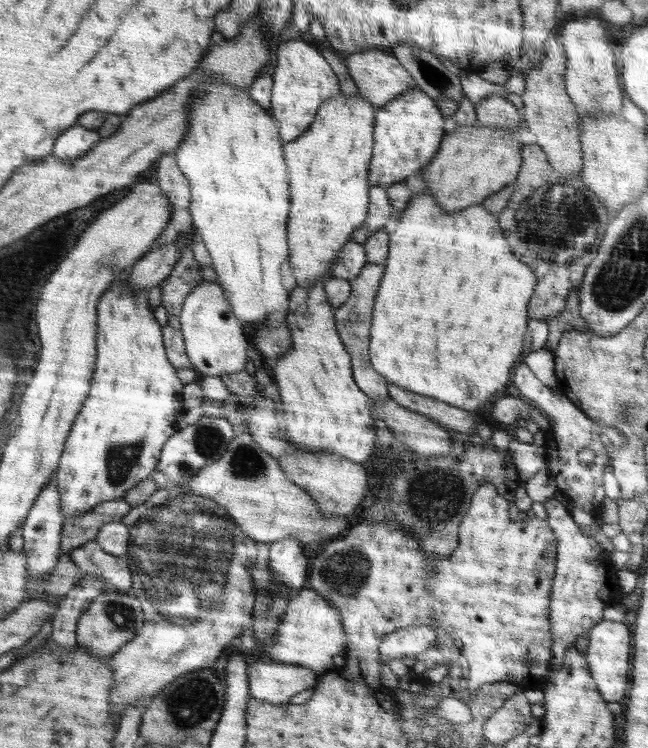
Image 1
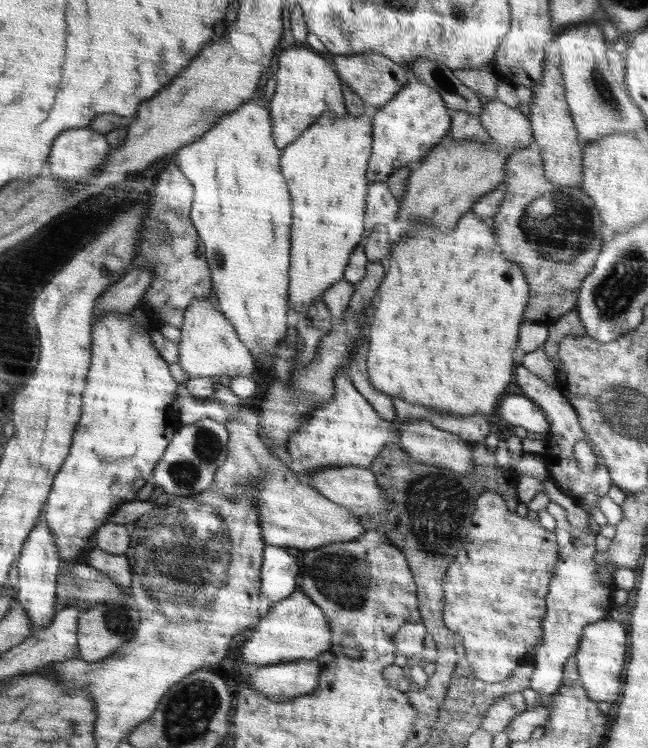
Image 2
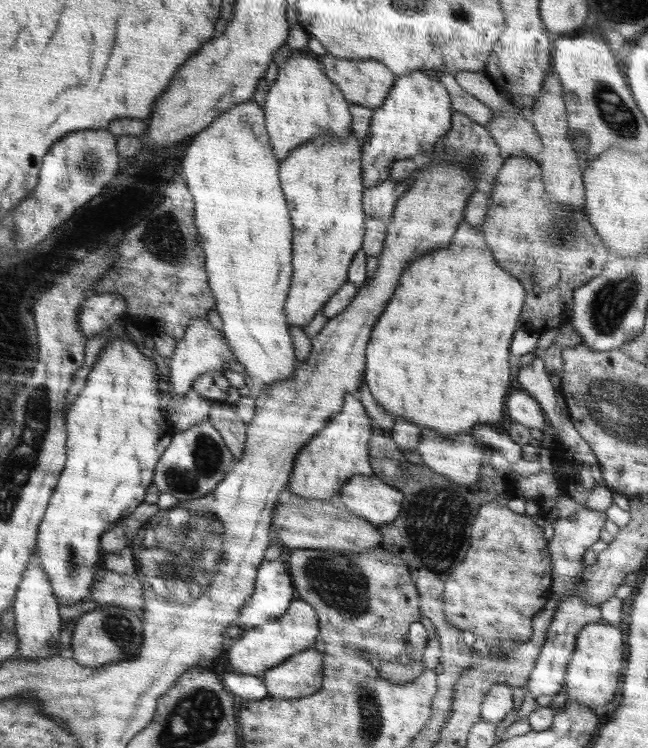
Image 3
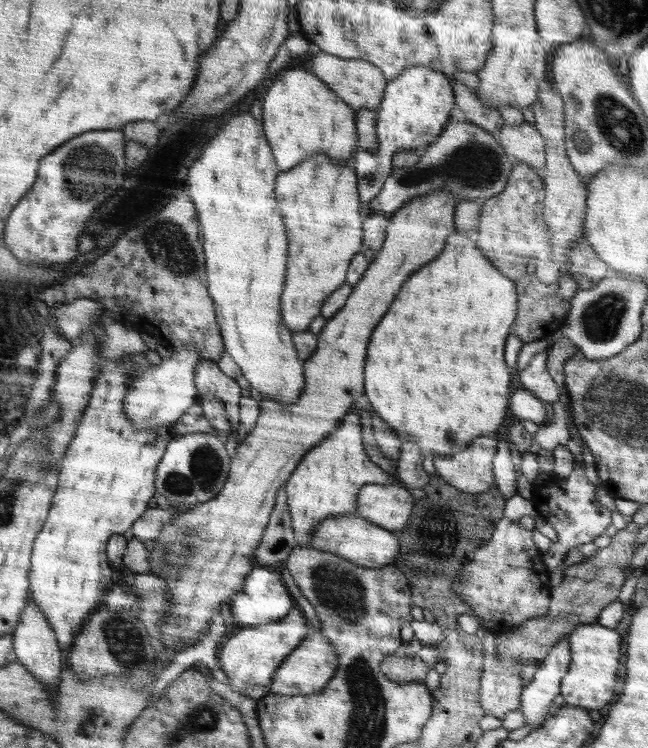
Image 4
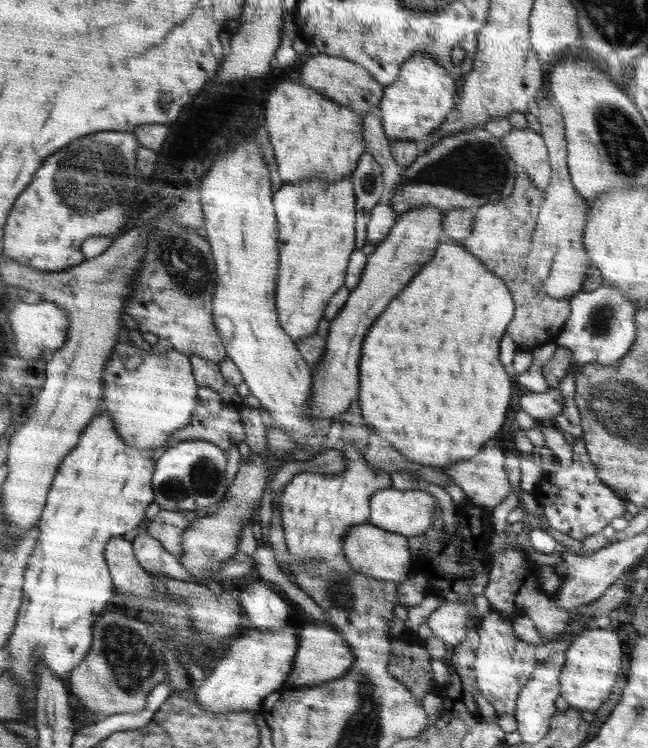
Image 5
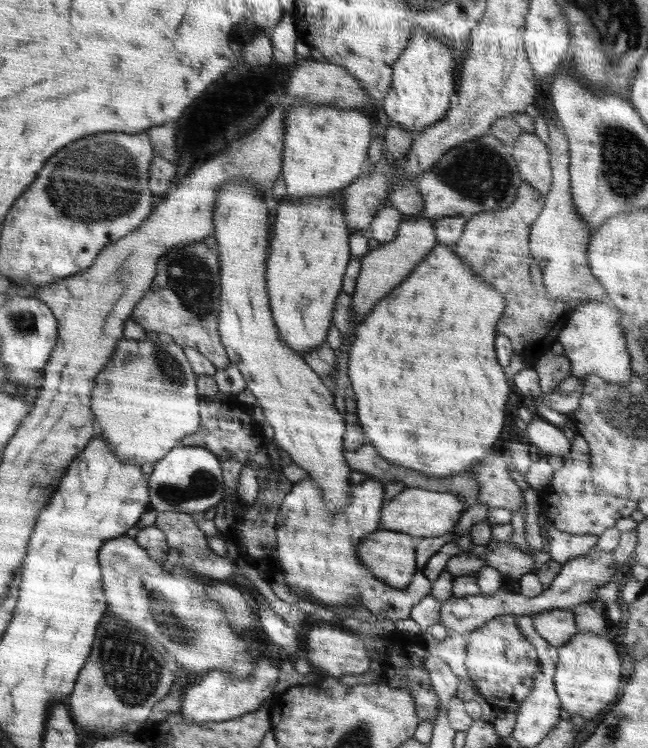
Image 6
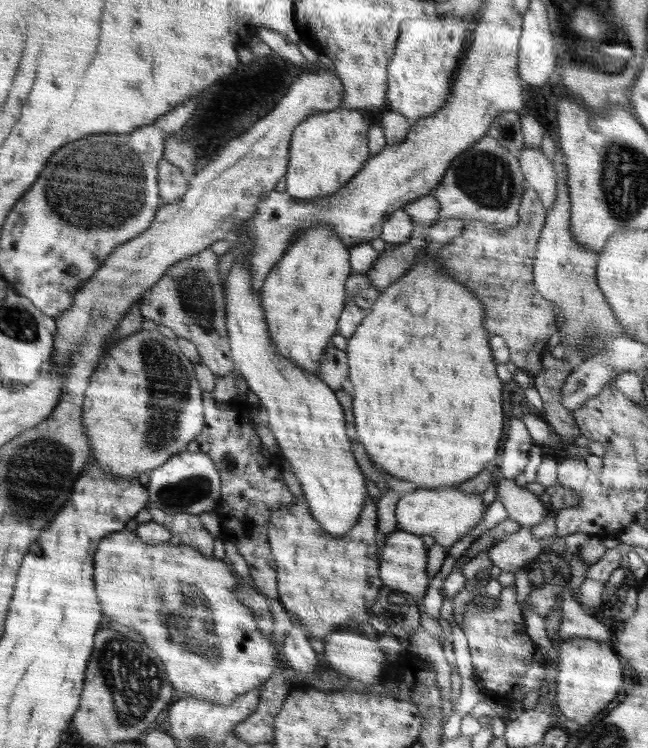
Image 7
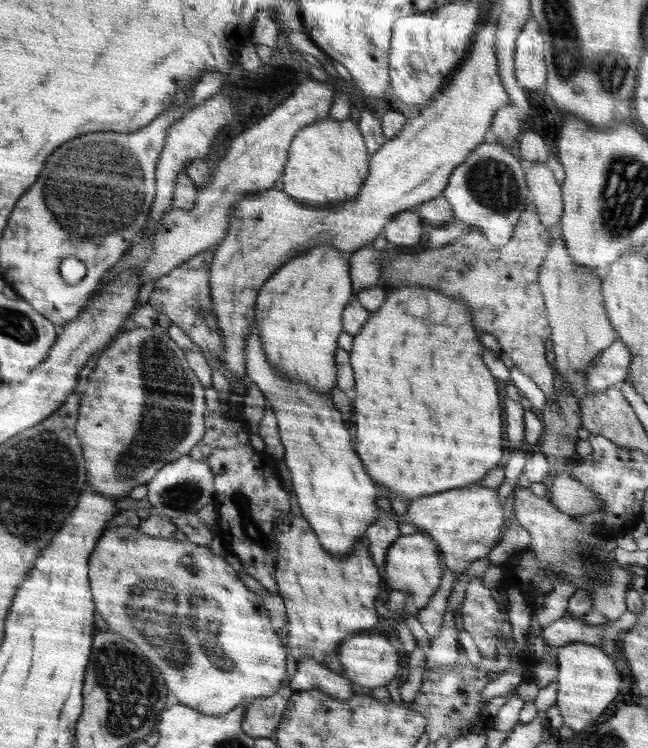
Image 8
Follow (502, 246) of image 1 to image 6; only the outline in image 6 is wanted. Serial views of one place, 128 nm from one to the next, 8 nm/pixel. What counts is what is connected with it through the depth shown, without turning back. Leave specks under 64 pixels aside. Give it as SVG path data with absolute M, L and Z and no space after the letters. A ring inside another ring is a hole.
M438 244L358 324L349 350L347 374L356 392L360 428L384 460L414 468L426 476L445 478L470 471L479 460L496 452L495 442L504 428L504 408L510 392L494 354L494 328L504 305L500 292L474 276L470 266L449 246ZM442 332L450 332L450 338L446 340L448 346L438 350L438 334ZM454 342L462 342L462 350Z

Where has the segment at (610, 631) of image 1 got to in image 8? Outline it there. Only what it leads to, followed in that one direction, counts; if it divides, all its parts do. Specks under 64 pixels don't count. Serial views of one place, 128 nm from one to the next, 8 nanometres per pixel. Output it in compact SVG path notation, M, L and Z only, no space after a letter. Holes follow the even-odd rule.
M570 643L558 650L558 695L556 706L560 710L564 726L582 732L584 728L594 728L594 720L604 714L616 696L620 686L619 671L614 660L596 645Z

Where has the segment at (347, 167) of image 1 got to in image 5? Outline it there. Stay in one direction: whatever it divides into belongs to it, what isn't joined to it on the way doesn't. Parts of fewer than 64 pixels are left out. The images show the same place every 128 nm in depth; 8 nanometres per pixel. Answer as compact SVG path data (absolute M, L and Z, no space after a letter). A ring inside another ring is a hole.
M344 176L336 182L310 178L304 182L288 182L274 193L274 210L278 220L278 276L276 276L276 308L280 326L292 340L302 340L318 330L326 306L336 290L344 286L350 255L355 251L356 208L353 182Z

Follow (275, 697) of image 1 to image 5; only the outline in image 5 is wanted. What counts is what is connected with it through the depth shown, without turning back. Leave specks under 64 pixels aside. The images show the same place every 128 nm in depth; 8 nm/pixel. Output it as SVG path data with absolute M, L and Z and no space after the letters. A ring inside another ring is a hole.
M307 619L300 624L298 634L299 640L292 672L286 676L283 686L299 688L304 685L320 685L320 683L344 676L350 670L350 666L354 664L354 653L352 653L348 641L334 628L326 628L324 623Z

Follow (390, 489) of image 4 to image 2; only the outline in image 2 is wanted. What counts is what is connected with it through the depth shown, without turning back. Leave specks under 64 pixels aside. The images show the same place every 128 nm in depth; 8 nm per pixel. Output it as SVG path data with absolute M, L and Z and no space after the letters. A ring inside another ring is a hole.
M346 466L316 471L310 478L310 486L327 500L348 509L358 518L386 513L393 506L393 501L389 500L389 496L380 489L374 474L368 467Z

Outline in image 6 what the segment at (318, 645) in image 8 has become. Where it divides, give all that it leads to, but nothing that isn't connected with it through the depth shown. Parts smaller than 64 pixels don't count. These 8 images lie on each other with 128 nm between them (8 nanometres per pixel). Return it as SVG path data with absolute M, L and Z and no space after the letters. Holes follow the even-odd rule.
M366 476L364 482L352 486L350 505L338 513L330 513L325 508L322 490L309 479L293 484L292 491L284 496L275 519L275 546L286 586L292 594L316 606L347 606L356 600L374 614L394 610L399 614L394 620L410 618L412 607L431 593L432 583L418 571L407 591L400 591L376 579L360 561L356 546L381 526L385 485ZM404 594L406 598L398 598Z

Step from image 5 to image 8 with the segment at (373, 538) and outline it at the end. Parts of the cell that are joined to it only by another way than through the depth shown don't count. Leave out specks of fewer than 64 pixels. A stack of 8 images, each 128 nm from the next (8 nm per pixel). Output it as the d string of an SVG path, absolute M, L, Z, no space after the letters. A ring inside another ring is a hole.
M421 532L400 535L394 540L394 544L388 548L383 566L386 572L384 585L389 588L389 593L391 590L396 590L404 594L412 594L414 604L418 609L424 608L428 604L430 597L440 587L441 579L445 574L440 563L441 552L436 543L434 539L428 538Z

